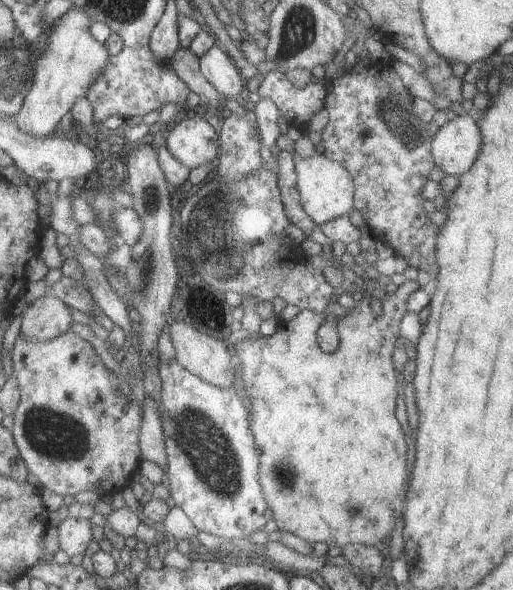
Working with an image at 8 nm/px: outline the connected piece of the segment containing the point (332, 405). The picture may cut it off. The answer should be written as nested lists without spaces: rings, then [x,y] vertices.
[[[419,279],[415,281],[405,280],[403,283],[398,282],[398,287],[393,293],[381,293],[380,297],[376,291],[370,297],[365,299],[357,299],[357,304],[350,308],[346,315],[341,316],[337,320],[337,330],[339,331],[340,346],[335,353],[328,353],[320,346],[319,331],[322,329],[322,312],[312,309],[300,310],[299,313],[290,321],[280,325],[278,332],[267,337],[261,333],[261,324],[263,318],[257,311],[259,298],[254,295],[244,295],[242,306],[245,310],[245,317],[242,320],[242,327],[248,332],[258,333],[257,336],[245,339],[244,342],[233,343],[236,359],[242,364],[242,374],[240,382],[244,386],[244,390],[250,394],[252,398],[252,430],[256,438],[258,448],[262,450],[262,458],[260,458],[260,474],[259,479],[264,486],[263,491],[269,508],[273,512],[274,520],[280,531],[290,531],[300,538],[307,540],[309,547],[318,542],[324,542],[328,546],[338,546],[343,549],[346,545],[352,543],[362,543],[367,547],[375,547],[384,557],[390,554],[390,536],[392,530],[396,528],[400,516],[406,508],[406,492],[409,491],[408,478],[408,440],[404,434],[404,428],[398,420],[396,414],[396,402],[400,396],[400,384],[398,384],[398,372],[392,360],[394,349],[401,343],[401,322],[408,311],[408,300],[412,293],[422,289]]]

